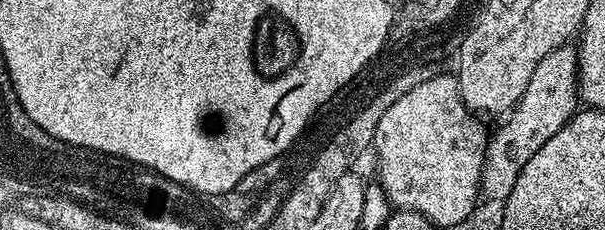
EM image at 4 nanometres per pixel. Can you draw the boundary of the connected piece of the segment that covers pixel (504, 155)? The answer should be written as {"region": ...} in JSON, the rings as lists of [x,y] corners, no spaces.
{"region":[[[572,44],[559,46],[551,55],[535,67],[531,75],[531,83],[527,83],[527,91],[523,91],[520,101],[509,110],[501,127],[489,137],[489,145],[485,148],[485,162],[481,172],[480,192],[489,201],[504,203],[507,195],[511,195],[511,187],[515,187],[515,179],[519,179],[519,171],[527,167],[531,155],[555,135],[573,117],[579,109],[579,74],[577,72],[578,50]]]}

